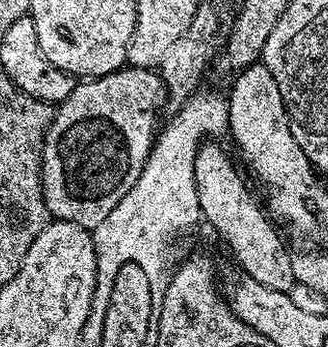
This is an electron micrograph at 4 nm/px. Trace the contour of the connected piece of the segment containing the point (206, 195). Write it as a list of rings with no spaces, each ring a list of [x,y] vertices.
[[[210,145],[200,146],[195,157],[195,183],[202,221],[207,221],[223,237],[224,244],[243,265],[242,273],[246,277],[257,280],[257,284],[265,284],[265,288],[290,291],[296,285],[292,251],[287,250],[276,223],[260,205],[255,204],[250,190],[243,184],[226,152],[219,146]]]

